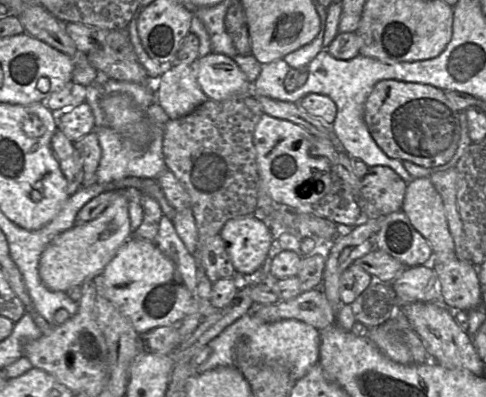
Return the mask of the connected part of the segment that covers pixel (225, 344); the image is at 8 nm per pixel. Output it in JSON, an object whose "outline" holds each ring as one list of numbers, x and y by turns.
{"outline":[[249,309,247,313,229,325,218,337,207,344,211,353,204,363,199,366,194,365,195,374,220,366,233,366,235,345,242,337,249,339,251,350,254,350,256,359,260,359,265,363,278,363,287,367,295,381,304,377,319,360,320,331,294,319,267,323,255,317]]}

